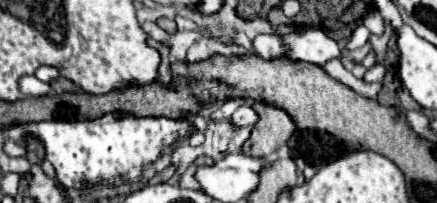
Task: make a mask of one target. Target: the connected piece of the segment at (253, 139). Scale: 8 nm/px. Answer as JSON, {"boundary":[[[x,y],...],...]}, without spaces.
{"boundary":[[[254,102],[252,108],[260,120],[254,124],[250,138],[244,142],[242,154],[252,158],[268,158],[288,142],[294,132],[294,124],[286,112],[280,112],[280,108],[272,108],[260,102]]]}

